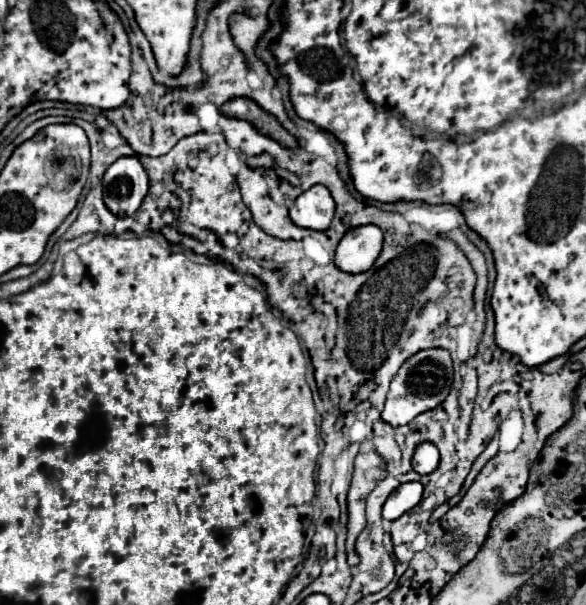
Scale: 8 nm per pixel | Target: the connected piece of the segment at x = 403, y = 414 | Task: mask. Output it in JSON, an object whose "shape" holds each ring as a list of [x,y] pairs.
{"shape":[[[442,348],[420,350],[414,356],[410,356],[400,366],[396,376],[392,378],[390,390],[388,390],[388,400],[386,400],[384,410],[382,410],[382,420],[392,424],[392,426],[408,424],[418,414],[422,414],[426,410],[432,410],[438,404],[442,404],[444,398],[450,392],[450,386],[452,386],[452,360],[450,360],[450,354]]]}

